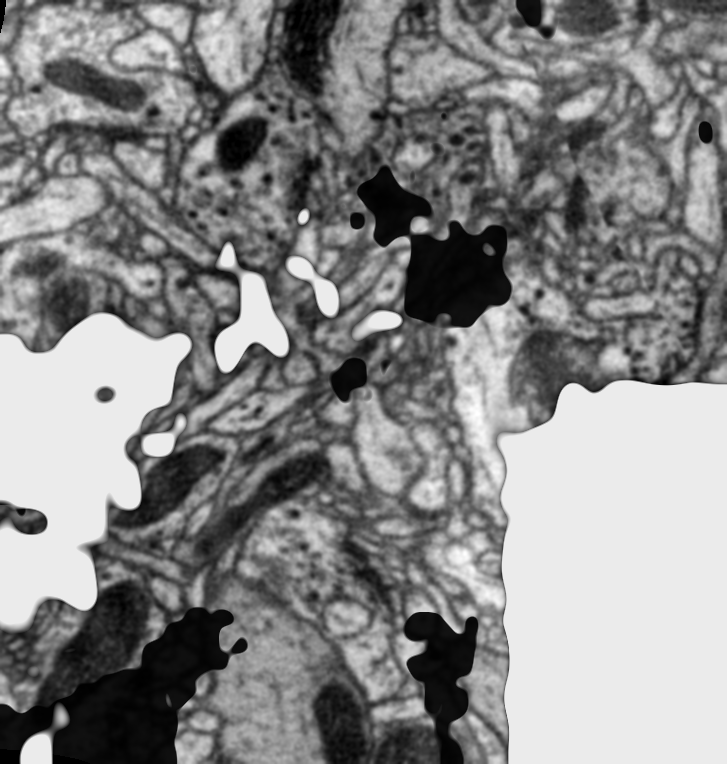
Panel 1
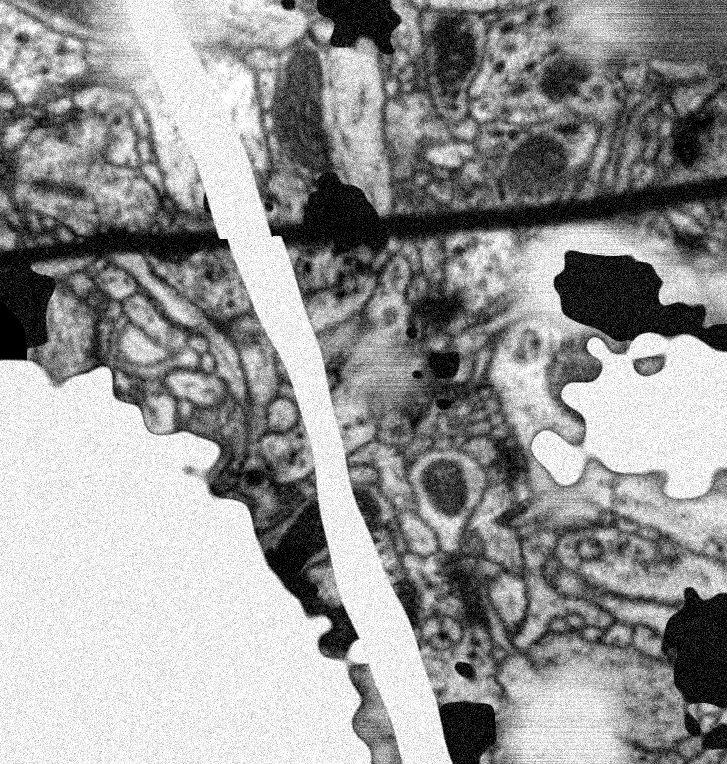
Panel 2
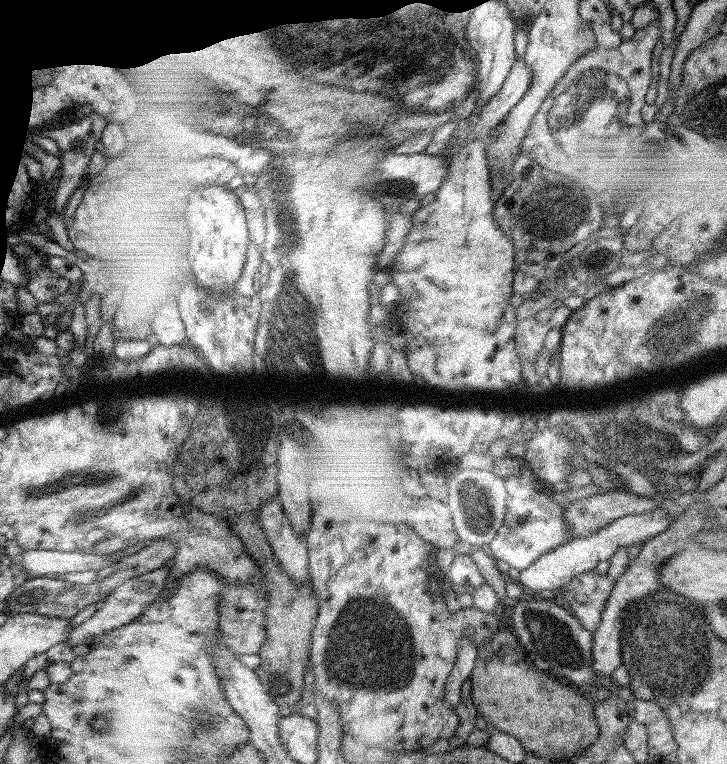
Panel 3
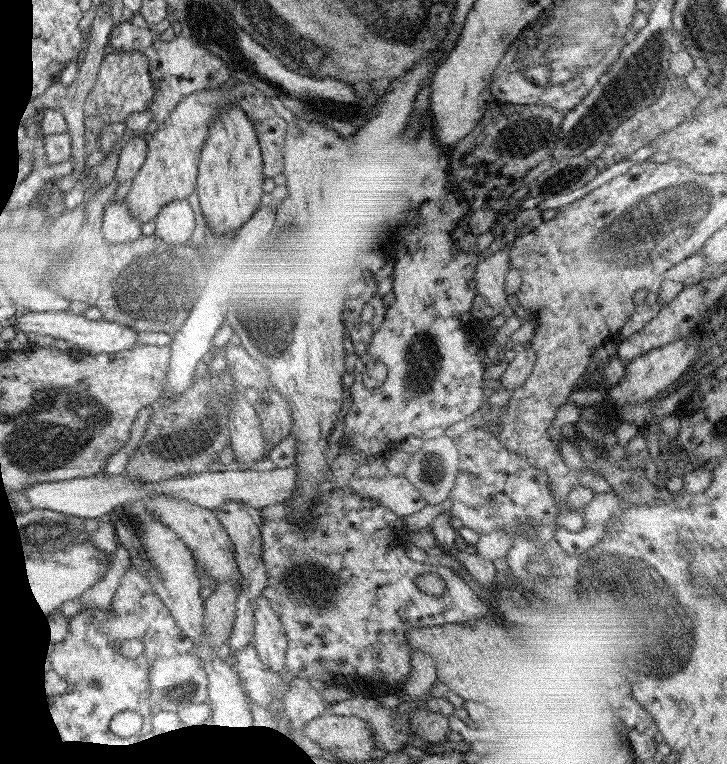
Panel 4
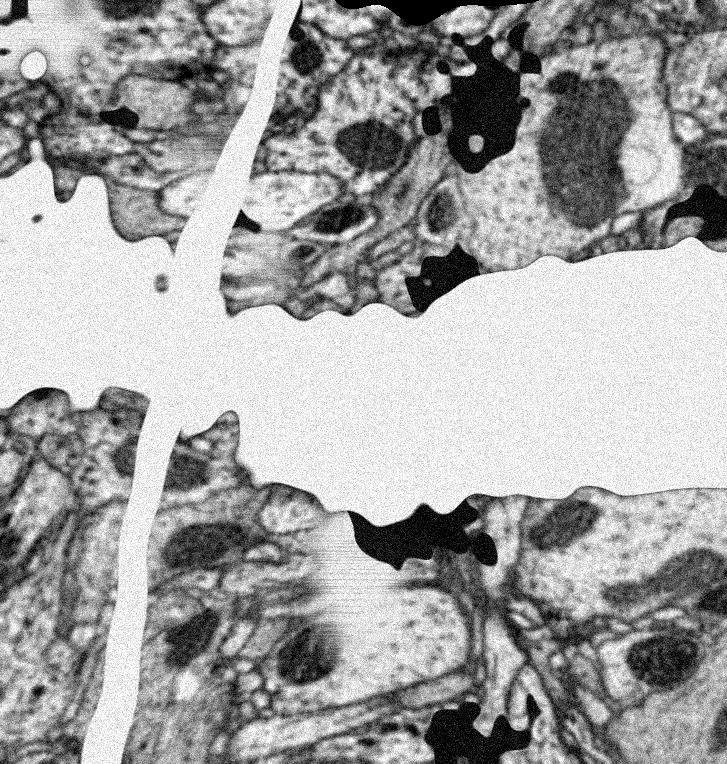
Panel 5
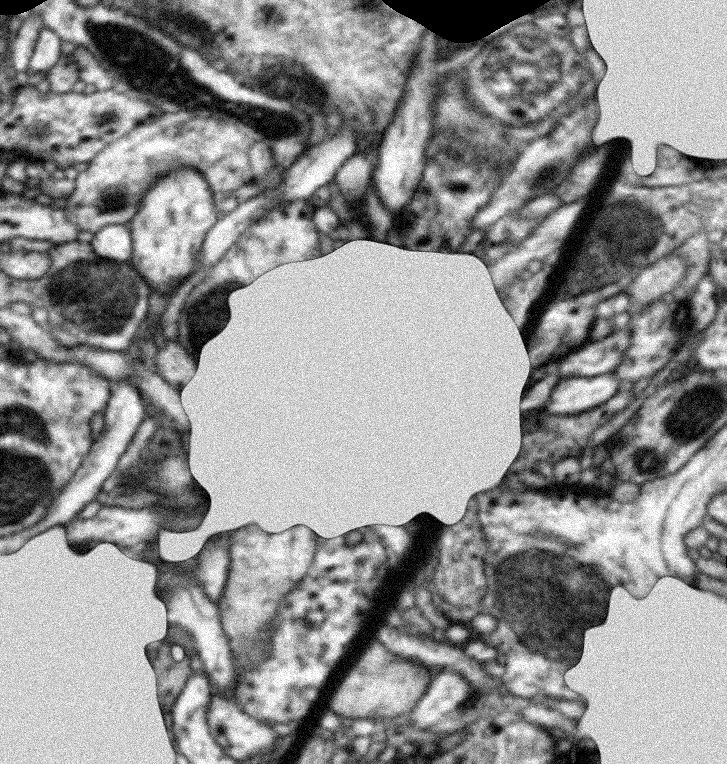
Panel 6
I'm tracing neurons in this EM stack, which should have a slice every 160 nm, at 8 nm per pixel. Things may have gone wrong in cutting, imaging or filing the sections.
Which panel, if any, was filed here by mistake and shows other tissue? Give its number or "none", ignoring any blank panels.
5

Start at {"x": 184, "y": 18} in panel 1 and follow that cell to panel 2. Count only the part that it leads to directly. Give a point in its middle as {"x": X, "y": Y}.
{"x": 92, "y": 98}

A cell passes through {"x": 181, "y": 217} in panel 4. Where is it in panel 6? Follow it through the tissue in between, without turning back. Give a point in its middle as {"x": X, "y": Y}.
{"x": 113, "y": 243}

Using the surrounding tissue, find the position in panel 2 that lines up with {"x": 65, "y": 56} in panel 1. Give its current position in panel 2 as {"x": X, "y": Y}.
{"x": 25, "y": 161}

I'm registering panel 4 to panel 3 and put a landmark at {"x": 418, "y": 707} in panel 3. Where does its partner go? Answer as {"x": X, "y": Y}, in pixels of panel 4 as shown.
{"x": 375, "y": 657}

